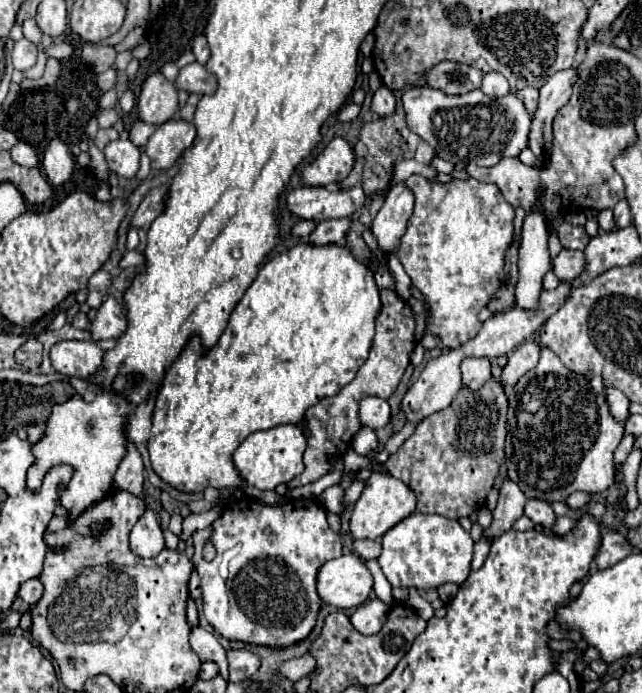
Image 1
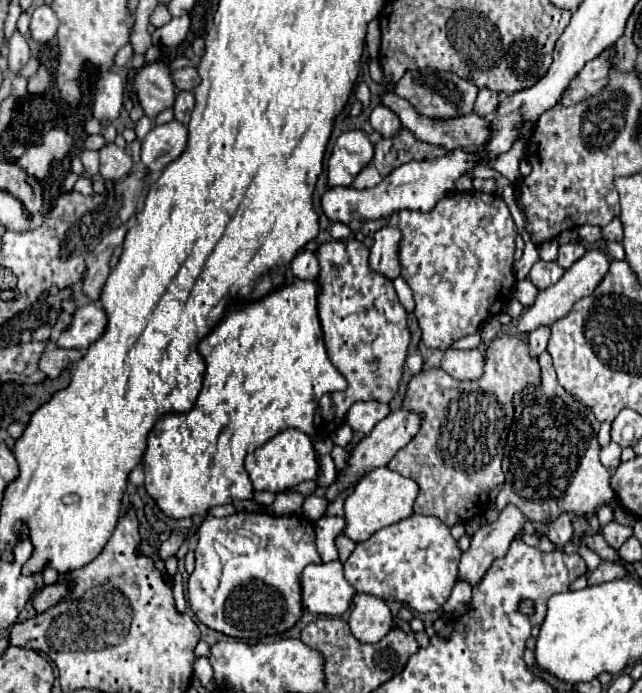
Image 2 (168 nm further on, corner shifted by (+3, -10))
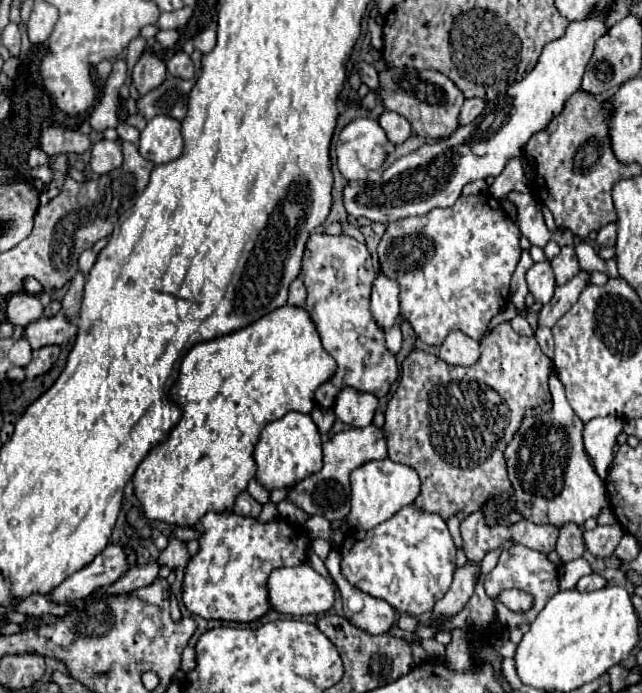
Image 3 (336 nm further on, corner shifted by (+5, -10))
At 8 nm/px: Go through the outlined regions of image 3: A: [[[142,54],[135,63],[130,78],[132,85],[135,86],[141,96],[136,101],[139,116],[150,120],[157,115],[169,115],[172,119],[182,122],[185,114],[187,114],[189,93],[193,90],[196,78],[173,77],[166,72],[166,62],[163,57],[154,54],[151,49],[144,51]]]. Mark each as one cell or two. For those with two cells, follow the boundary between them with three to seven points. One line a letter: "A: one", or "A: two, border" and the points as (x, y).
A: two, border (167, 73), (161, 82), (140, 95)

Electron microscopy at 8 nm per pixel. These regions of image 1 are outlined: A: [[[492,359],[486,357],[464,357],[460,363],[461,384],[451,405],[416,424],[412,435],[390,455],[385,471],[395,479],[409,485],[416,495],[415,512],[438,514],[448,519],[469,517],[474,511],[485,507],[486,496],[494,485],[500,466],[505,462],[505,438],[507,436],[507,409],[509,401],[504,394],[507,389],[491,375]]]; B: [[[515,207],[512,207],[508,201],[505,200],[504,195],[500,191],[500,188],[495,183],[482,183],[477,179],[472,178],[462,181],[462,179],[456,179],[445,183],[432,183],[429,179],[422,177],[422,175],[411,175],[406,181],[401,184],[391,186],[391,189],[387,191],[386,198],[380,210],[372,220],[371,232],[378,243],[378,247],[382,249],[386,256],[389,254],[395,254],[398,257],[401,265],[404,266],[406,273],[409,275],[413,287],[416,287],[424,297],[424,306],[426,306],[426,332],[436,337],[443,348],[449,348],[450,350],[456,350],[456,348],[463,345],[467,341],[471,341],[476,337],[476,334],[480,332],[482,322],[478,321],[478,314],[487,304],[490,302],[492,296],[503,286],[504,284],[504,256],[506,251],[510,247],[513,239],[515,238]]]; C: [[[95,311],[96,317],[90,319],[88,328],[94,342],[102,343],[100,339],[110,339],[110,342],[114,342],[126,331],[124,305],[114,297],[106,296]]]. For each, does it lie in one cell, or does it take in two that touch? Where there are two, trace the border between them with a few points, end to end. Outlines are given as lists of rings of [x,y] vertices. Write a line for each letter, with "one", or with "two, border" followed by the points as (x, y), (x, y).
A: two, border (491, 378), (474, 390), (462, 385)
B: two, border (402, 183), (412, 193), (413, 207), (395, 254)
C: one

